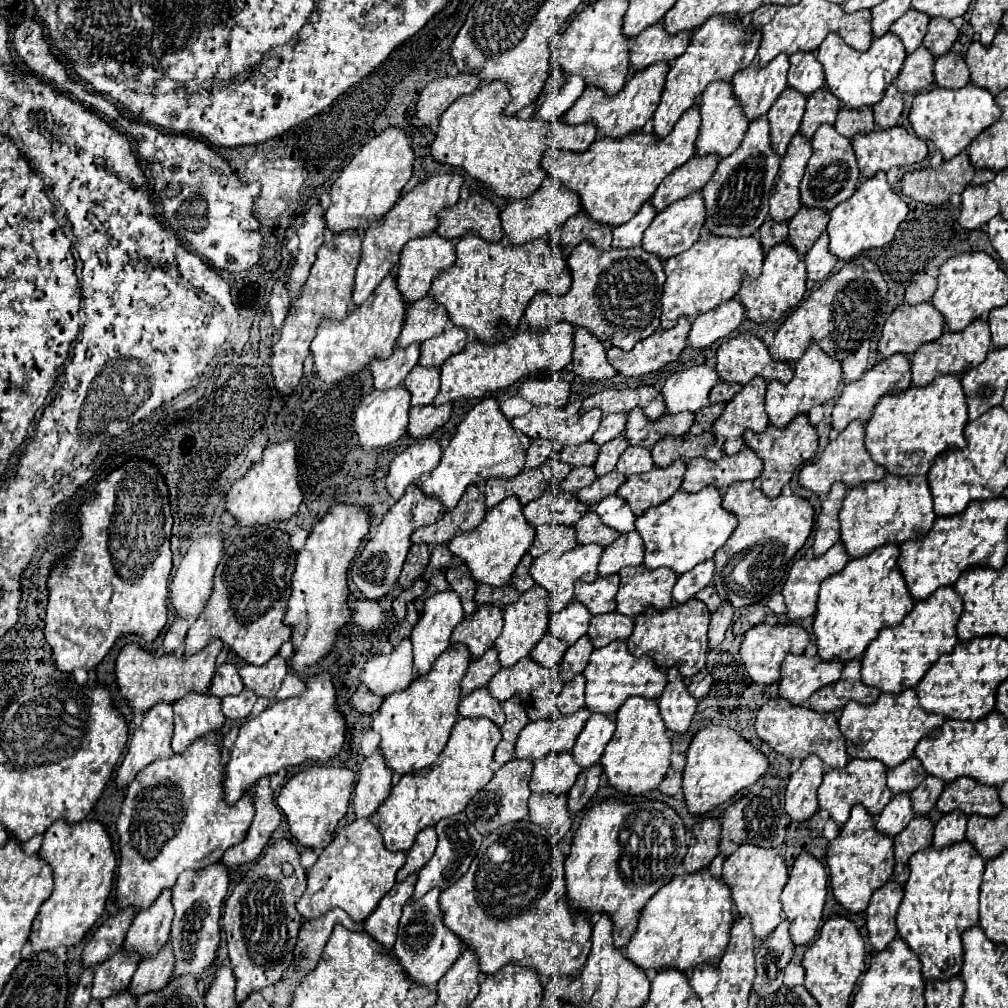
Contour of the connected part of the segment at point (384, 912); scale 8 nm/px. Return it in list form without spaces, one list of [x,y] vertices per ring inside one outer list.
[[[408,876],[404,884],[396,884],[378,904],[378,908],[372,912],[372,916],[364,922],[364,930],[380,944],[384,944],[384,950],[390,952],[396,942],[396,930],[398,920],[402,916],[404,904],[412,898],[416,884],[416,876]]]

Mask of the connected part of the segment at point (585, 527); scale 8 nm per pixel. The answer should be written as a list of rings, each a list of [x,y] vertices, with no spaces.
[[[588,510],[584,518],[580,518],[576,524],[576,542],[578,544],[600,544],[600,546],[610,546],[620,534],[612,532],[606,524],[600,524],[600,518],[594,514],[594,510]]]

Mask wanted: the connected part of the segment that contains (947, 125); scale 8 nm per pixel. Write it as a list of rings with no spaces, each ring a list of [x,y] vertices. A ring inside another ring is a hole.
[[[968,84],[960,90],[934,88],[930,92],[918,94],[912,102],[908,118],[916,136],[922,140],[930,140],[936,150],[942,152],[942,158],[950,160],[962,150],[966,150],[980,132],[984,132],[1000,118],[1000,108],[996,108],[994,96],[988,90]]]

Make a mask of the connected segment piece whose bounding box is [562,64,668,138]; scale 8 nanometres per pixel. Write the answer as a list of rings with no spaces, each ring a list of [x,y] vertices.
[[[652,64],[652,68],[644,68],[644,72],[636,72],[626,86],[616,96],[604,96],[604,92],[596,92],[594,88],[586,88],[584,94],[574,102],[574,106],[562,116],[564,124],[578,126],[592,122],[600,136],[606,138],[624,138],[628,134],[634,134],[644,128],[644,124],[654,116],[654,110],[658,108],[664,80],[668,74],[668,64]]]

